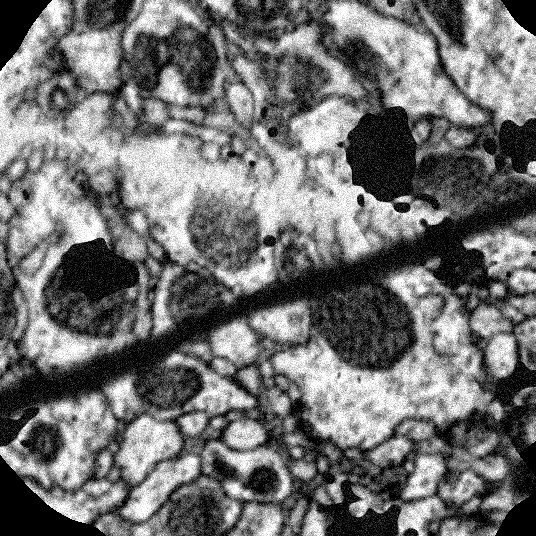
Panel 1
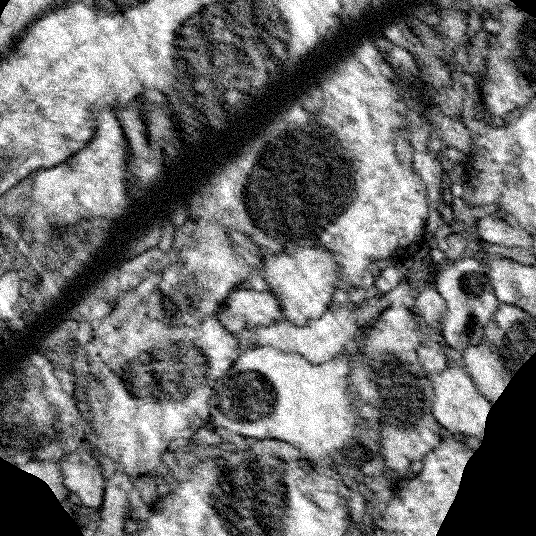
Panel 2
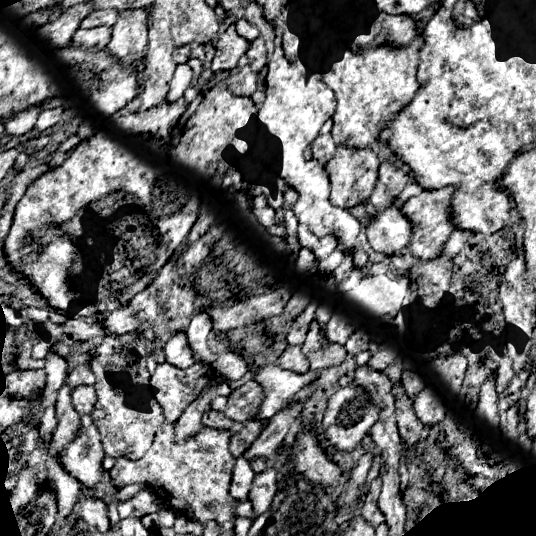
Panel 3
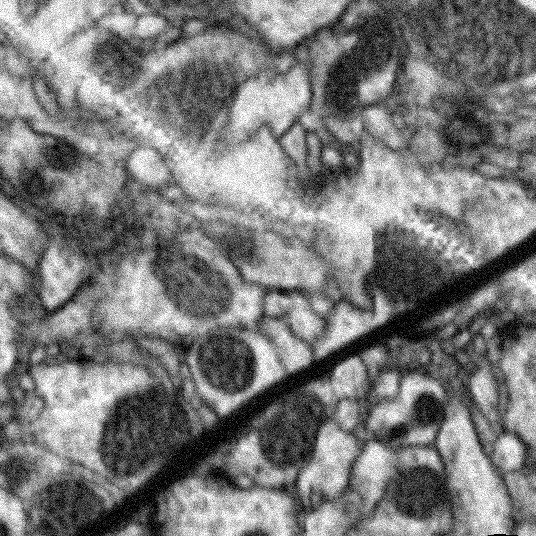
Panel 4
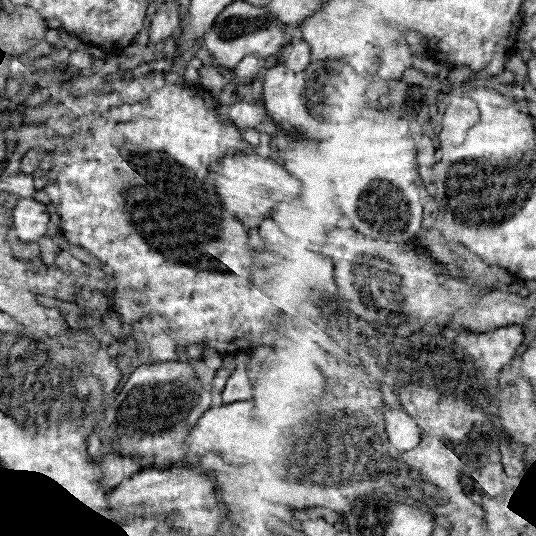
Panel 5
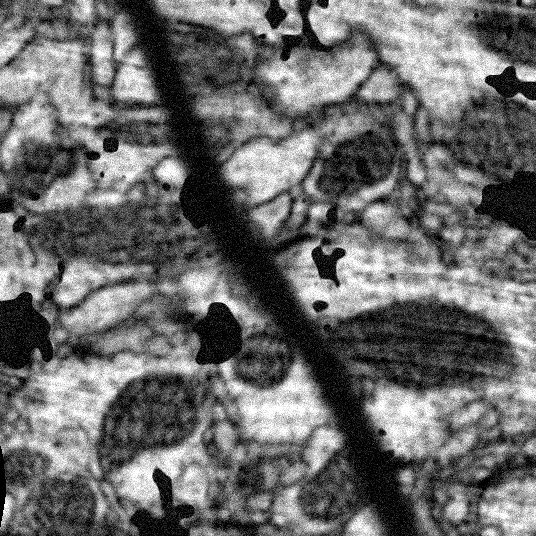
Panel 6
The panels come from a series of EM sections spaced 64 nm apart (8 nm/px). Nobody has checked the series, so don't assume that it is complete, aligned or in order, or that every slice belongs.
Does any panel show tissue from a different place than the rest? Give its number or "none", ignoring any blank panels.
3

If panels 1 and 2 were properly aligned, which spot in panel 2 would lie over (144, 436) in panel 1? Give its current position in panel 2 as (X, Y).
(454, 412)

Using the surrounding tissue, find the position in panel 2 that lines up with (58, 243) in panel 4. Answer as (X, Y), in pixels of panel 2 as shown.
(61, 456)

